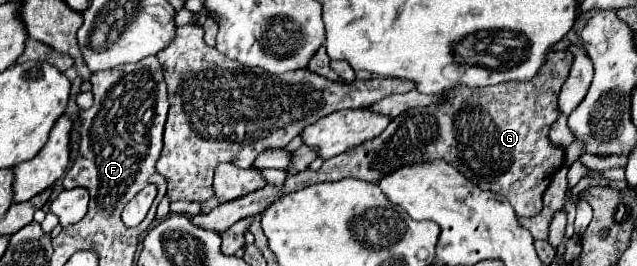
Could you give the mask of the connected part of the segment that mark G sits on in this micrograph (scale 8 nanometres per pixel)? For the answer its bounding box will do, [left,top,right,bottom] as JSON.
[193,52,571,232]

